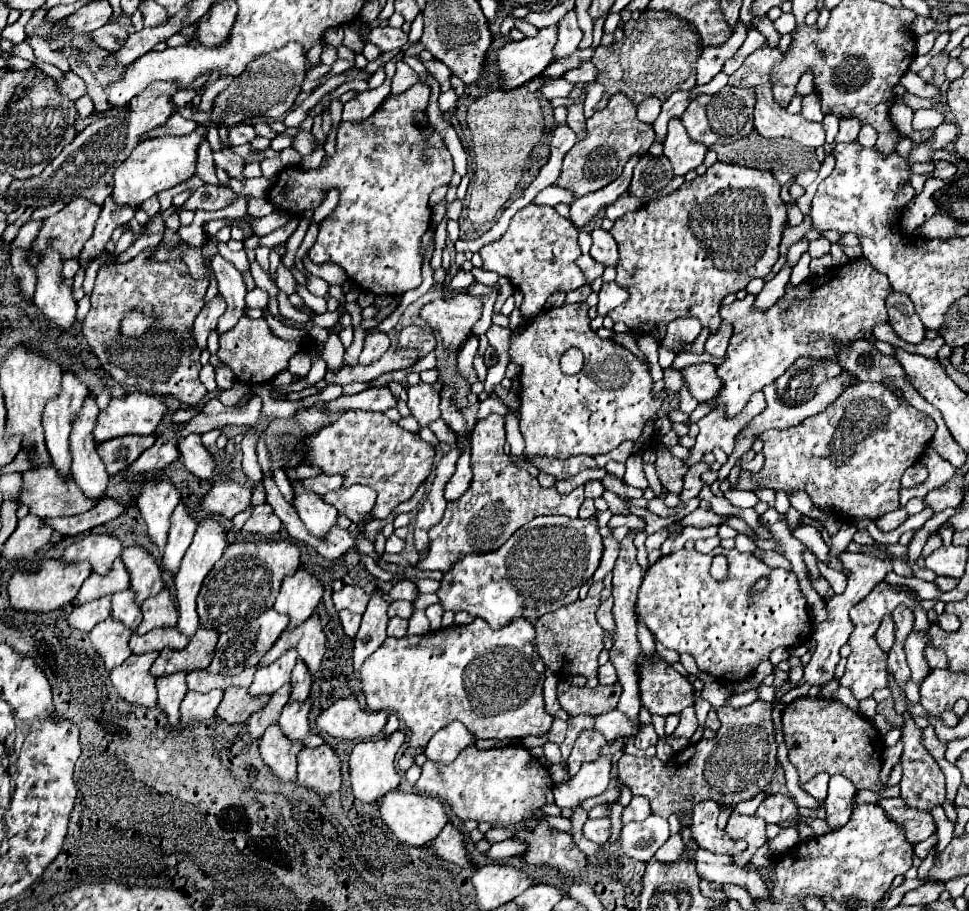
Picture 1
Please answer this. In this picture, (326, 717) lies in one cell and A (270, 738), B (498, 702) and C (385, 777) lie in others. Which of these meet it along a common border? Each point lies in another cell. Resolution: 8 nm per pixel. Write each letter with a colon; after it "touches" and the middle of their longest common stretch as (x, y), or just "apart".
A: apart
B: touches (379, 710)
C: touches (366, 739)

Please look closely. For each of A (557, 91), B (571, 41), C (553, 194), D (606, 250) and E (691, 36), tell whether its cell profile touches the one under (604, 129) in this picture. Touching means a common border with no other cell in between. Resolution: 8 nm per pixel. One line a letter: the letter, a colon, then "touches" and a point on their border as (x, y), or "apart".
A: apart
B: apart
C: touches (566, 188)
D: apart
E: touches (617, 94)

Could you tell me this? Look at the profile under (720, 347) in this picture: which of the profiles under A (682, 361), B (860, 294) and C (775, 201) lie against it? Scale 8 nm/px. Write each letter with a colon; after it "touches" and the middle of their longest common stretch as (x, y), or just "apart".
A: touches (714, 355)
B: touches (731, 336)
C: touches (717, 327)

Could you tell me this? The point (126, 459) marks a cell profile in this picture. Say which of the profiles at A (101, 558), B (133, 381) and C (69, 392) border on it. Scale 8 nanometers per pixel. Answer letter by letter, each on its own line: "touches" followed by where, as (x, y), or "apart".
A: apart
B: apart
C: apart

